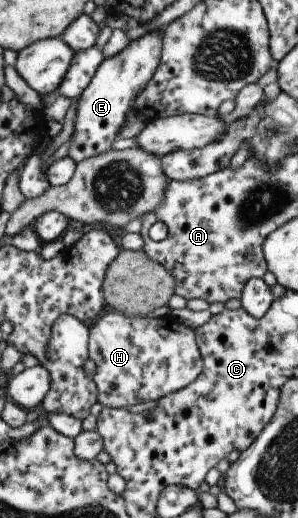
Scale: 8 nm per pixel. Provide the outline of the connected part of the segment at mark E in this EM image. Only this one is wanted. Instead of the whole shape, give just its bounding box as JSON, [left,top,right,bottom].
[67,30,162,163]

